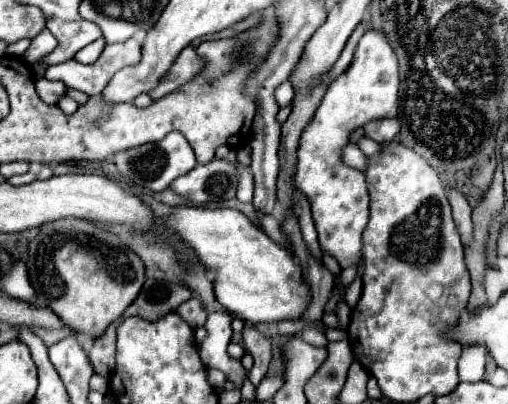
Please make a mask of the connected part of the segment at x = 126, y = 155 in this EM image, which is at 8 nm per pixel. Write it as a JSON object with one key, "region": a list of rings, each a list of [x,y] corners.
{"region":[[[168,133],[162,141],[158,143],[146,143],[134,149],[126,149],[116,153],[114,163],[118,167],[118,171],[128,177],[132,183],[136,185],[144,185],[150,191],[162,191],[166,189],[176,177],[180,177],[182,173],[188,173],[190,169],[194,169],[196,165],[196,157],[192,147],[188,145],[186,137],[182,133]]]}

